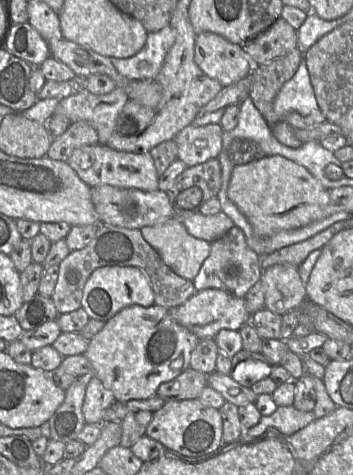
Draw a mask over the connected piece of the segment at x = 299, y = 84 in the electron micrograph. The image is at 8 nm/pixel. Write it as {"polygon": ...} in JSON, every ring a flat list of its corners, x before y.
{"polygon":[[303,59,294,76,283,84,273,102,276,121,285,121,287,113,296,111,309,115,320,110,310,82,306,61]]}

